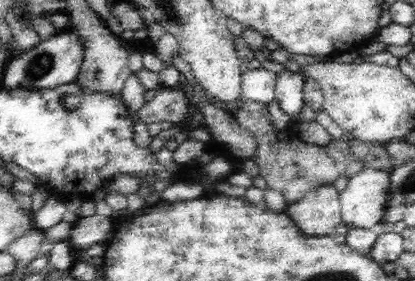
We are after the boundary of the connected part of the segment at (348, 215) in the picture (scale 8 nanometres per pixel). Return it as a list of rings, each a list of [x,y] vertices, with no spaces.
[[[363,168],[352,176],[346,189],[340,193],[342,223],[349,228],[377,229],[381,224],[382,215],[386,212],[384,204],[388,202],[390,188],[390,173],[386,171]]]

